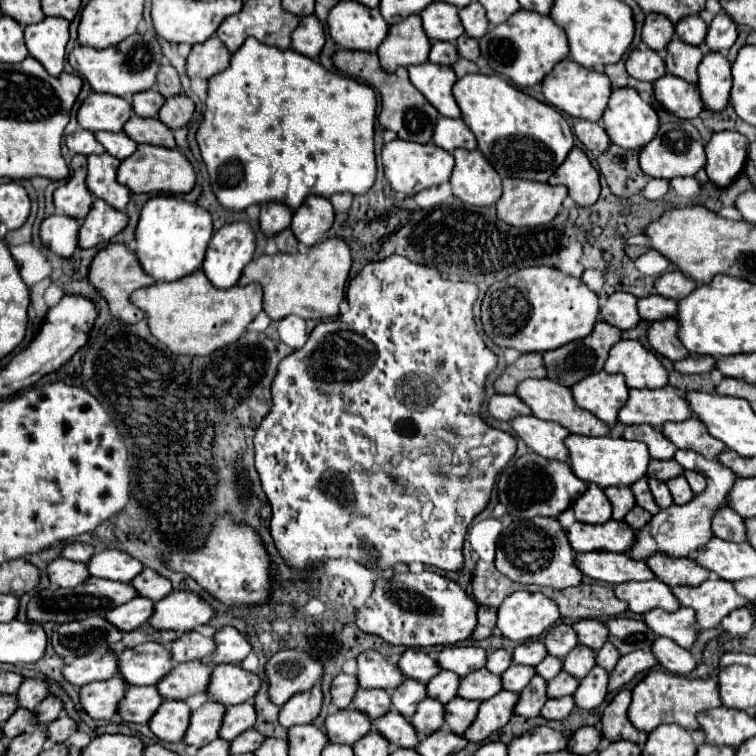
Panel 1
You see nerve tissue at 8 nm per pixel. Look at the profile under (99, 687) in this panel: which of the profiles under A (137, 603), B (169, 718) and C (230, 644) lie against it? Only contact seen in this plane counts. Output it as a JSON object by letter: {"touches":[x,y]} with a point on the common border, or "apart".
{"A":"apart","B":"apart","C":"apart"}

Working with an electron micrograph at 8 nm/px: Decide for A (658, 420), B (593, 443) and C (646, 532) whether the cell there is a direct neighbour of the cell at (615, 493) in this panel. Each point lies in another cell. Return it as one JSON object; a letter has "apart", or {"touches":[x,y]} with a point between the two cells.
{"A":"apart","B":{"touches":[615,485]},"C":"apart"}

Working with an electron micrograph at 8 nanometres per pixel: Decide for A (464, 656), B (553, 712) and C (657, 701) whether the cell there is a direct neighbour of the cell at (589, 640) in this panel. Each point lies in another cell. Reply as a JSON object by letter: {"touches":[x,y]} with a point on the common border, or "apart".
{"A":"apart","B":"apart","C":"apart"}

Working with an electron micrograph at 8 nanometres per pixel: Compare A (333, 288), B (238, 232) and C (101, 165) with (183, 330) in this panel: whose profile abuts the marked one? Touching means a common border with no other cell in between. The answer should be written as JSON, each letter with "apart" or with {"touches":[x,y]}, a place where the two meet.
{"A":{"touches":[261,288]},"B":{"touches":[212,284]},"C":"apart"}

